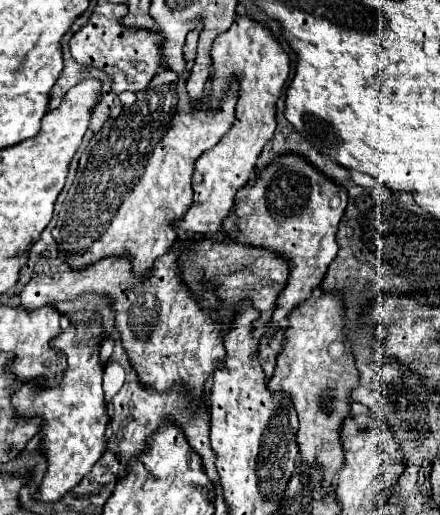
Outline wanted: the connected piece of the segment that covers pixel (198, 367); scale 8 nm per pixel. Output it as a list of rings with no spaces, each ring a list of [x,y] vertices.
[[[177,247],[159,257],[143,279],[135,279],[127,257],[107,257],[111,261],[97,261],[95,265],[73,271],[63,259],[41,259],[25,289],[33,289],[33,303],[19,297],[19,305],[27,311],[35,311],[43,305],[55,305],[59,301],[73,301],[75,289],[87,293],[105,293],[113,301],[115,329],[121,333],[121,343],[127,351],[129,363],[137,373],[139,383],[151,391],[171,391],[179,385],[183,395],[191,399],[187,403],[189,415],[195,417],[199,401],[207,393],[207,381],[217,369],[223,369],[223,327],[213,321],[211,311],[217,307],[217,297],[205,293],[201,301],[189,295],[187,287],[177,275]]]

